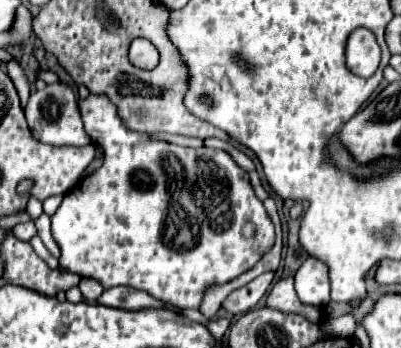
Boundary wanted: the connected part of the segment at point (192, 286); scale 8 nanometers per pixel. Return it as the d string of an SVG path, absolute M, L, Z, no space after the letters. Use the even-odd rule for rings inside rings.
M87 96L85 100L79 100L79 110L83 116L83 124L85 124L85 132L91 136L91 142L101 146L105 156L103 156L103 166L99 170L95 170L93 174L85 176L77 186L73 186L65 196L61 206L57 208L57 212L51 216L51 234L55 238L55 242L61 248L61 256L59 256L59 268L77 274L81 278L93 278L97 282L103 284L103 288L111 288L111 286L133 286L139 290L149 292L153 298L165 302L165 304L173 304L177 308L197 308L197 302L201 302L201 290L205 290L205 286L217 284L217 282L229 282L233 278L237 278L239 274L243 274L245 270L253 268L257 264L257 260L261 258L261 254L265 250L269 250L269 246L273 246L273 238L275 238L275 230L273 230L273 222L271 218L265 214L265 208L261 204L261 200L253 194L251 182L247 172L233 162L233 158L229 158L229 154L225 154L223 150L213 150L213 148L181 148L169 142L161 142L161 140L151 140L145 134L137 134L137 132L129 132L125 130L125 124L121 122L121 118L117 118L115 106L105 100L105 96ZM185 214L189 218L195 218L199 224L199 236L187 236L187 226L185 226ZM247 224L253 224L253 232L251 234L243 234Z

